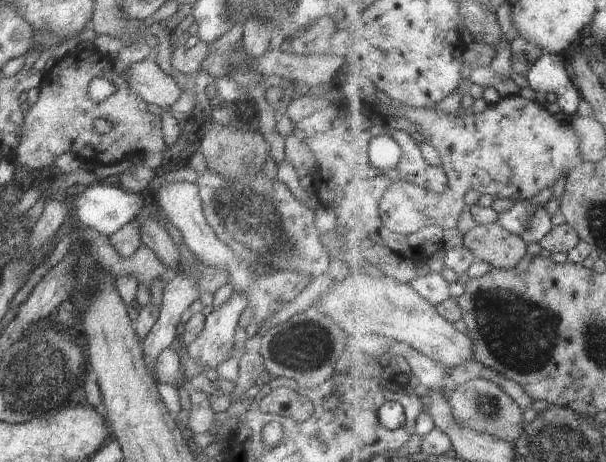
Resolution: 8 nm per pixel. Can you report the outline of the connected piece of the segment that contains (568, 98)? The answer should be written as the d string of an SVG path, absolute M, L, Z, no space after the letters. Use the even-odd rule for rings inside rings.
M545 54L526 78L529 87L536 93L537 102L545 104L546 94L552 92L558 97L562 113L579 114L579 106L584 98L578 85L575 86L565 62L563 55Z

